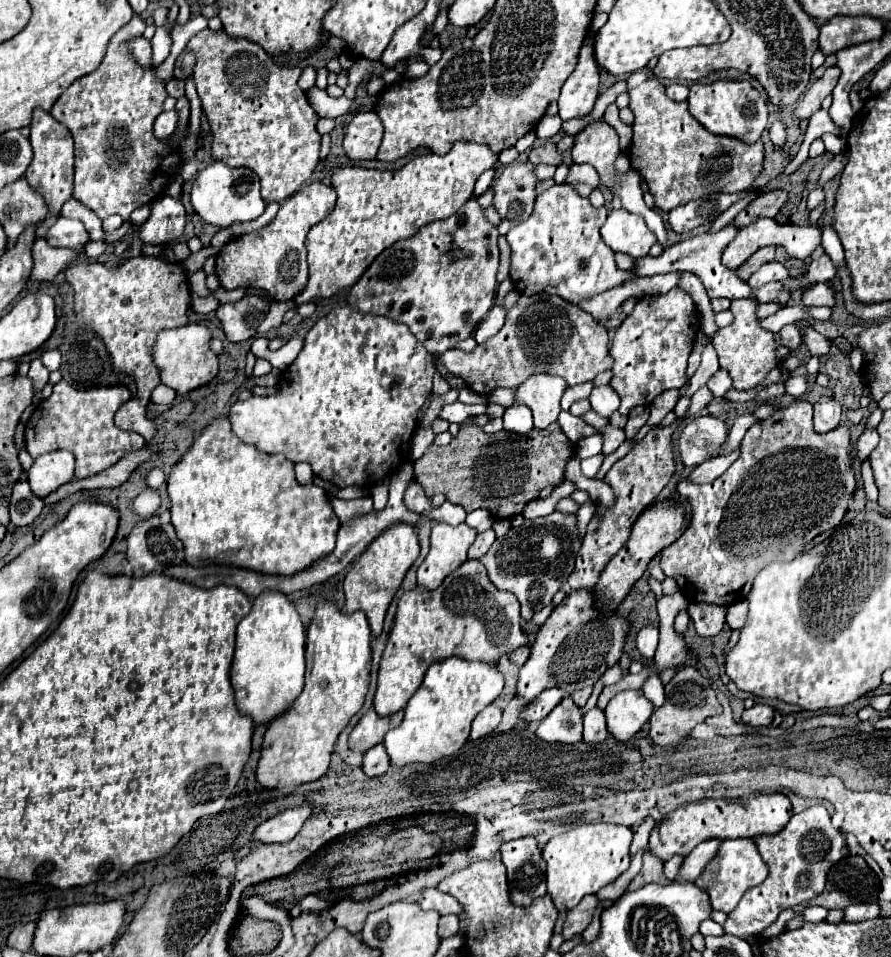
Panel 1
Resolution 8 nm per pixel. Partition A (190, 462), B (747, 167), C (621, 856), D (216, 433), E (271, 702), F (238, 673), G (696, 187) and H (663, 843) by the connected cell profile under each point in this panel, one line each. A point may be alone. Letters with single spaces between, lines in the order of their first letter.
A D
B G
C
E F
H

